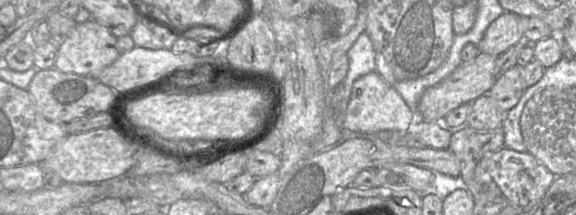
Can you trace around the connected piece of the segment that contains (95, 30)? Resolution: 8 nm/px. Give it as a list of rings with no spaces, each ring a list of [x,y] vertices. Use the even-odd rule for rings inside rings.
[[[93,19],[76,24],[67,39],[57,47],[54,68],[63,73],[74,73],[95,78],[120,55],[116,47],[116,41],[117,37]]]

